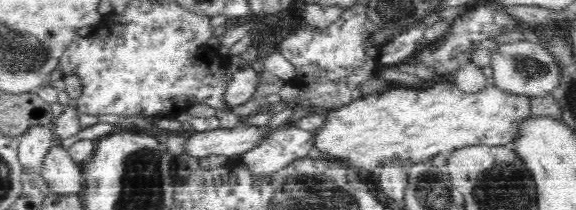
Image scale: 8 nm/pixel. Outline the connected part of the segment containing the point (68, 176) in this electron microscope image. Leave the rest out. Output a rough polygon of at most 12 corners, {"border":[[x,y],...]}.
{"border":[[59,142],[41,174],[51,191],[81,193],[83,168]]}

